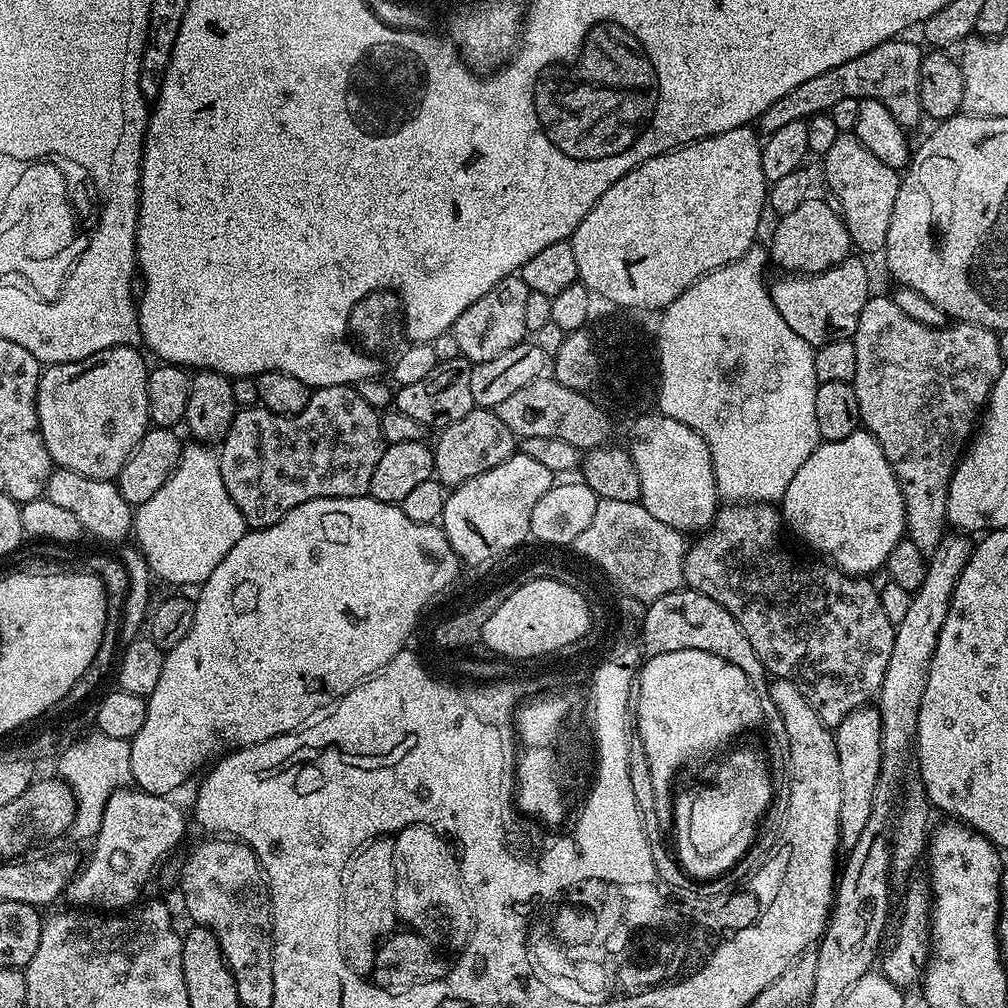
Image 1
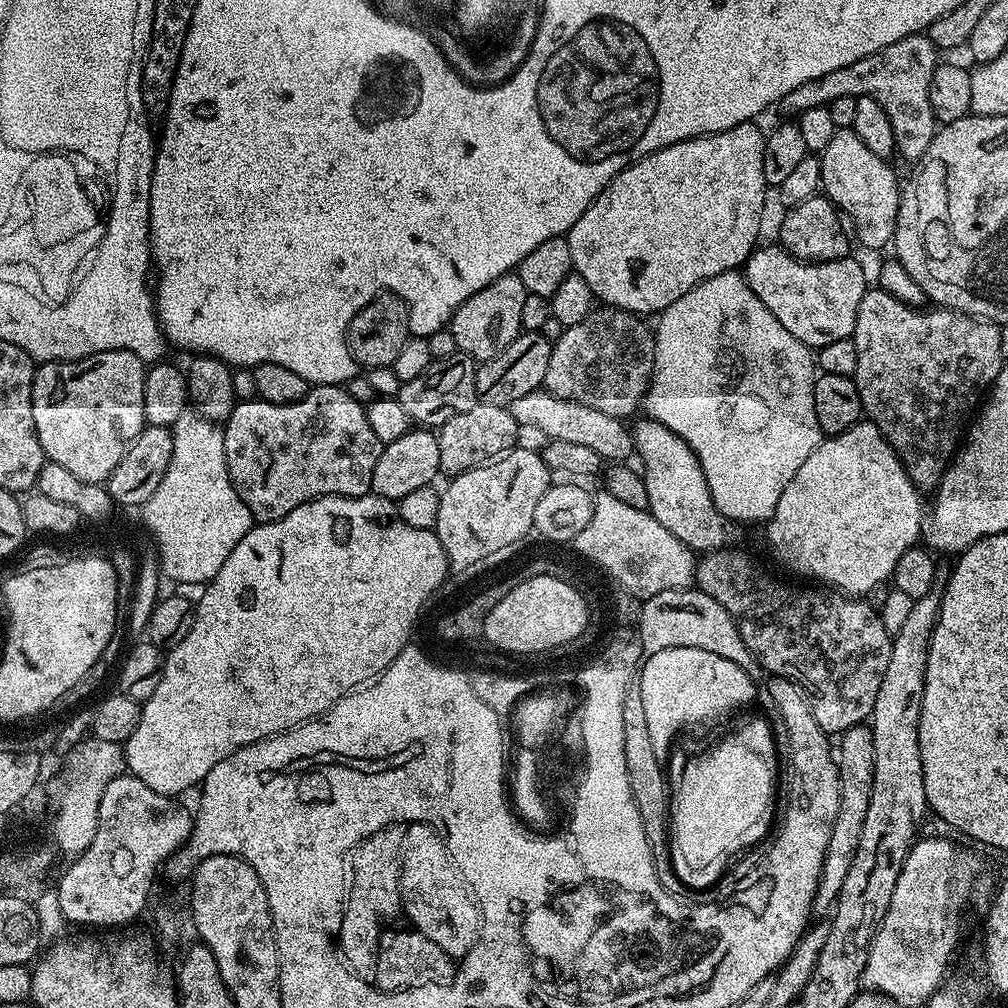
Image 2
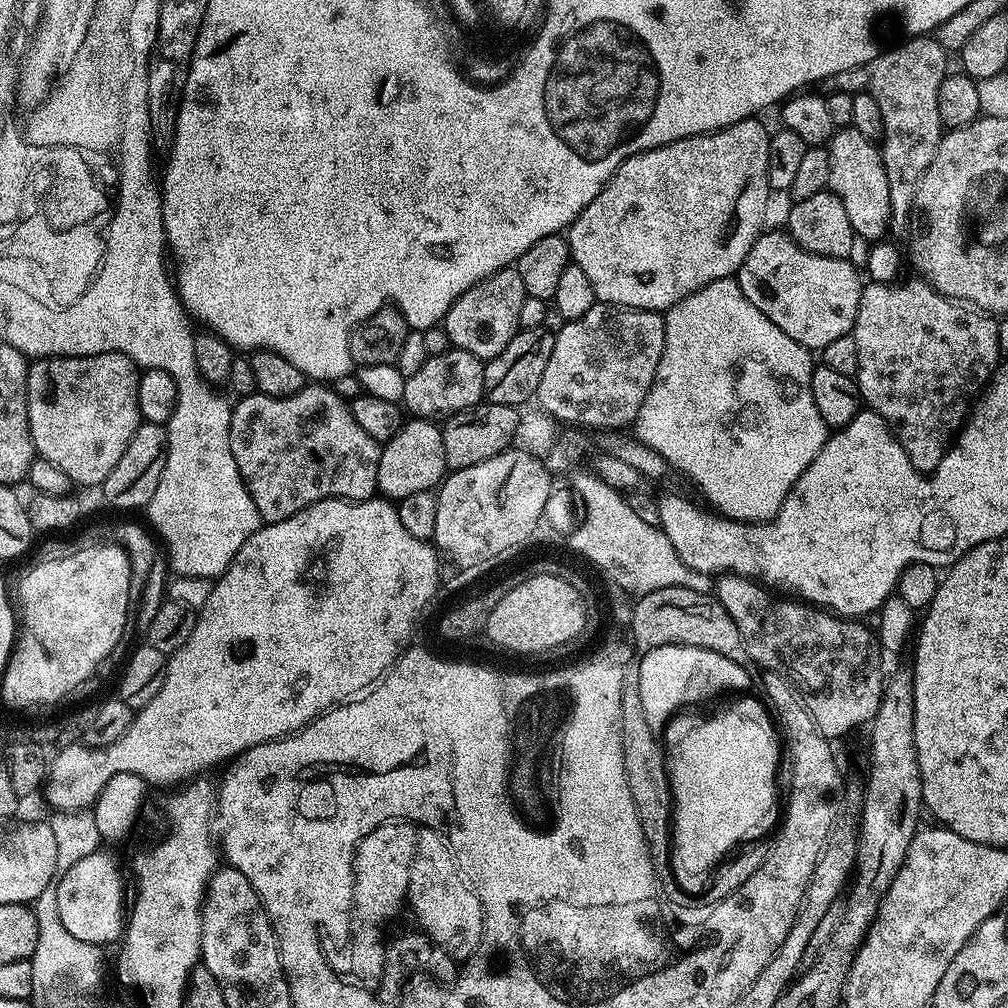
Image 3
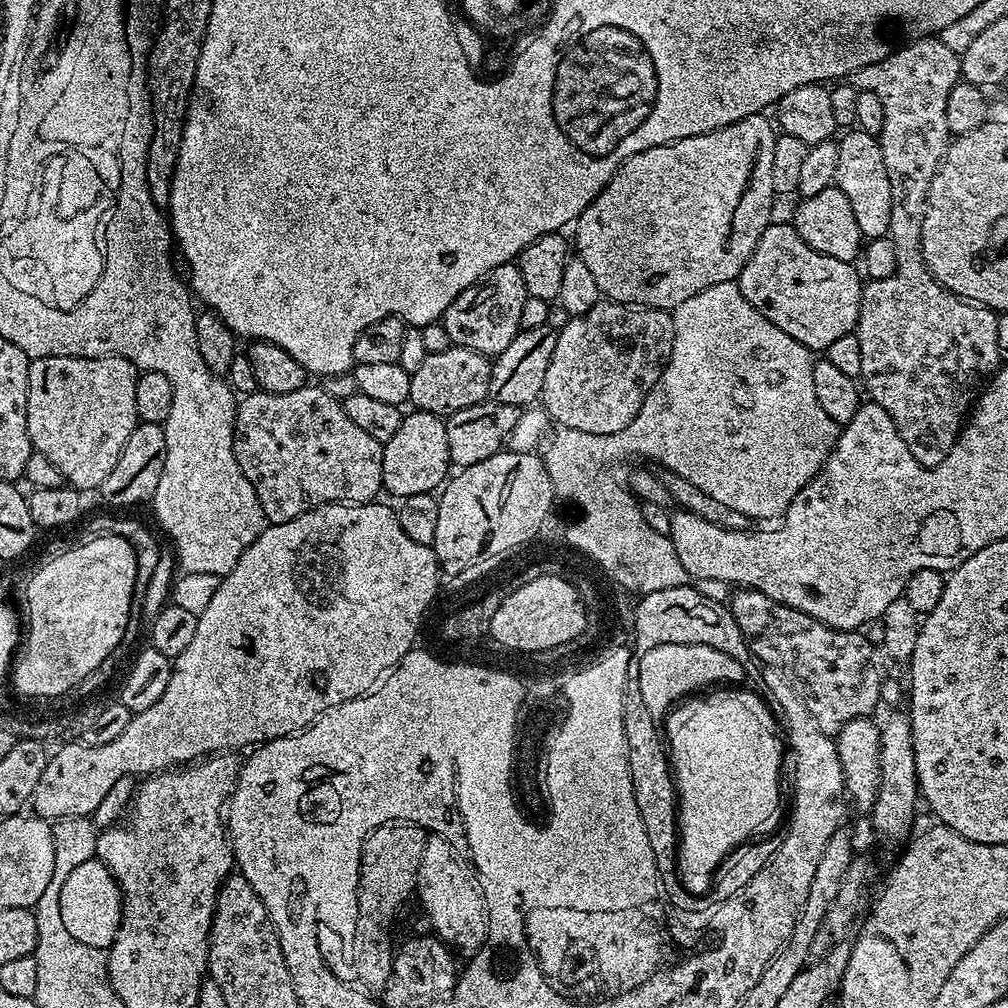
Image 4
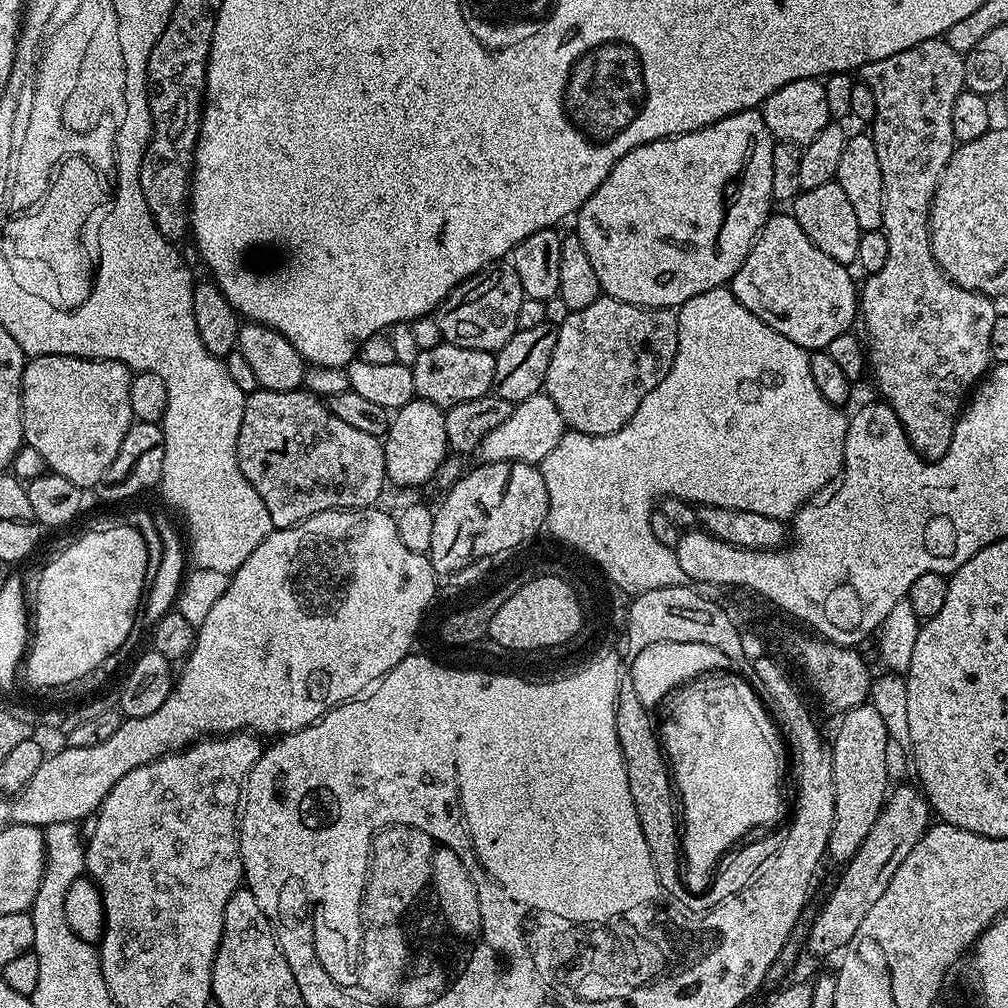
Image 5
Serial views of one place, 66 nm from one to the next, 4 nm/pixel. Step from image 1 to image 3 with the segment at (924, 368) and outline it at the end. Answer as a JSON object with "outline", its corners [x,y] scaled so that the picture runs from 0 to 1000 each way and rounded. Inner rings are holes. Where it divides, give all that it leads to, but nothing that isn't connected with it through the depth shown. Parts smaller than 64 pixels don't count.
{"outline":[[[916,276],[908,277],[909,278],[901,279],[898,277],[896,280],[890,280],[888,282],[858,281],[853,288],[851,312],[849,313],[849,318],[847,319],[843,331],[847,335],[847,339],[851,339],[851,367],[849,368],[847,376],[849,382],[853,384],[854,398],[856,398],[864,408],[871,410],[873,414],[887,426],[889,435],[895,442],[895,446],[899,446],[899,450],[908,464],[910,464],[912,468],[924,470],[929,467],[929,463],[933,461],[940,445],[945,443],[946,431],[953,428],[954,422],[961,412],[962,401],[959,401],[956,397],[960,397],[964,392],[967,394],[969,391],[977,388],[982,374],[989,368],[990,362],[993,360],[994,350],[990,343],[990,317],[987,313],[977,312],[963,304],[957,304],[955,301],[942,298],[933,290],[927,289],[927,287],[921,283],[920,278]]]}

